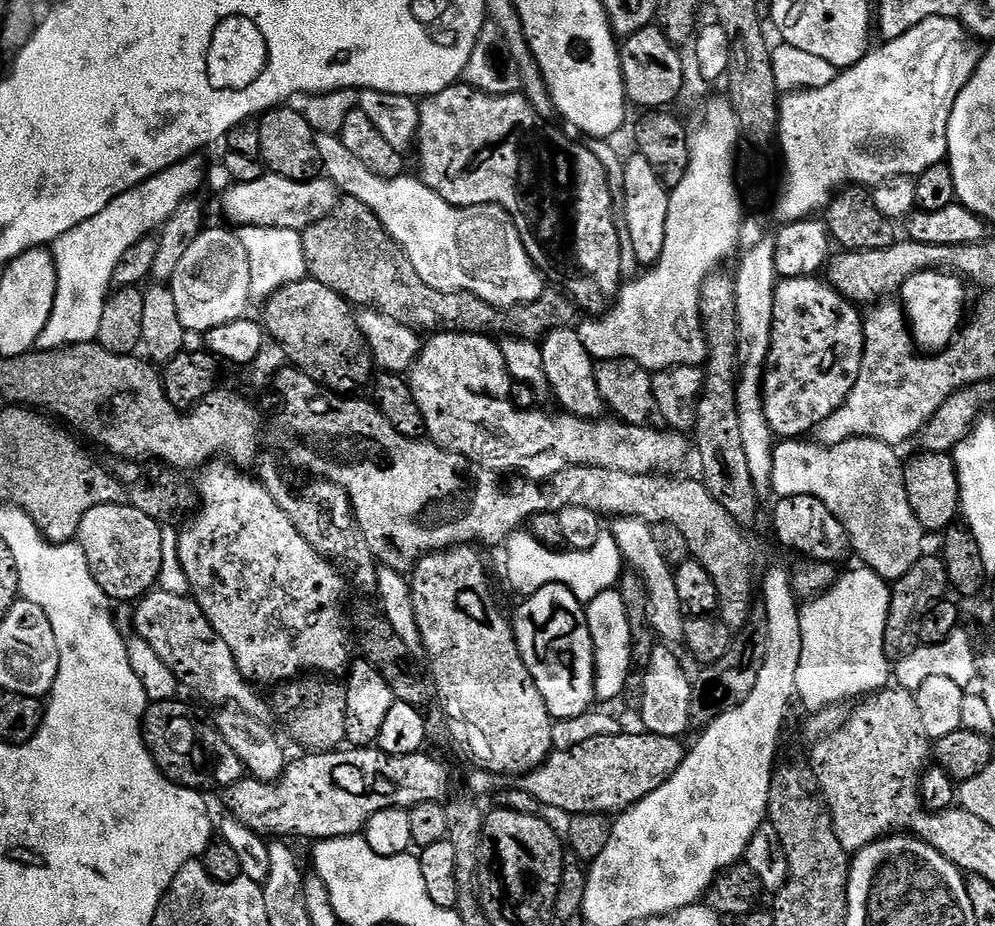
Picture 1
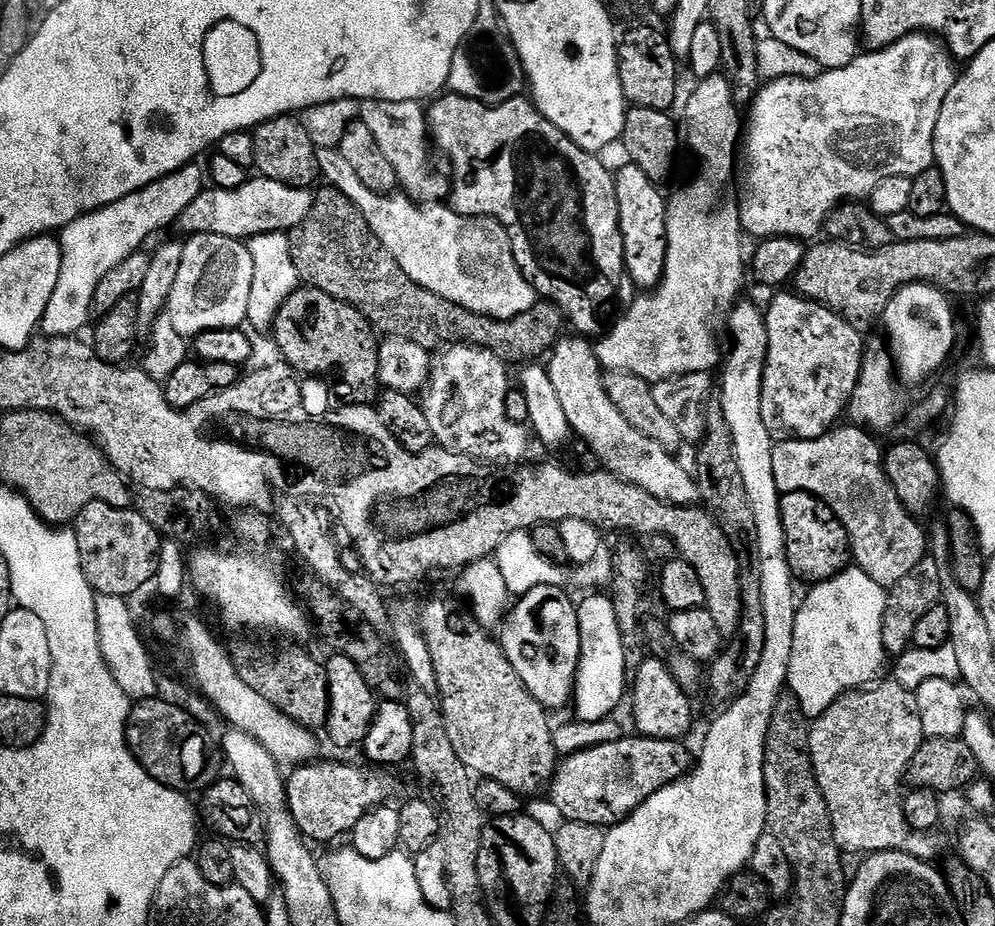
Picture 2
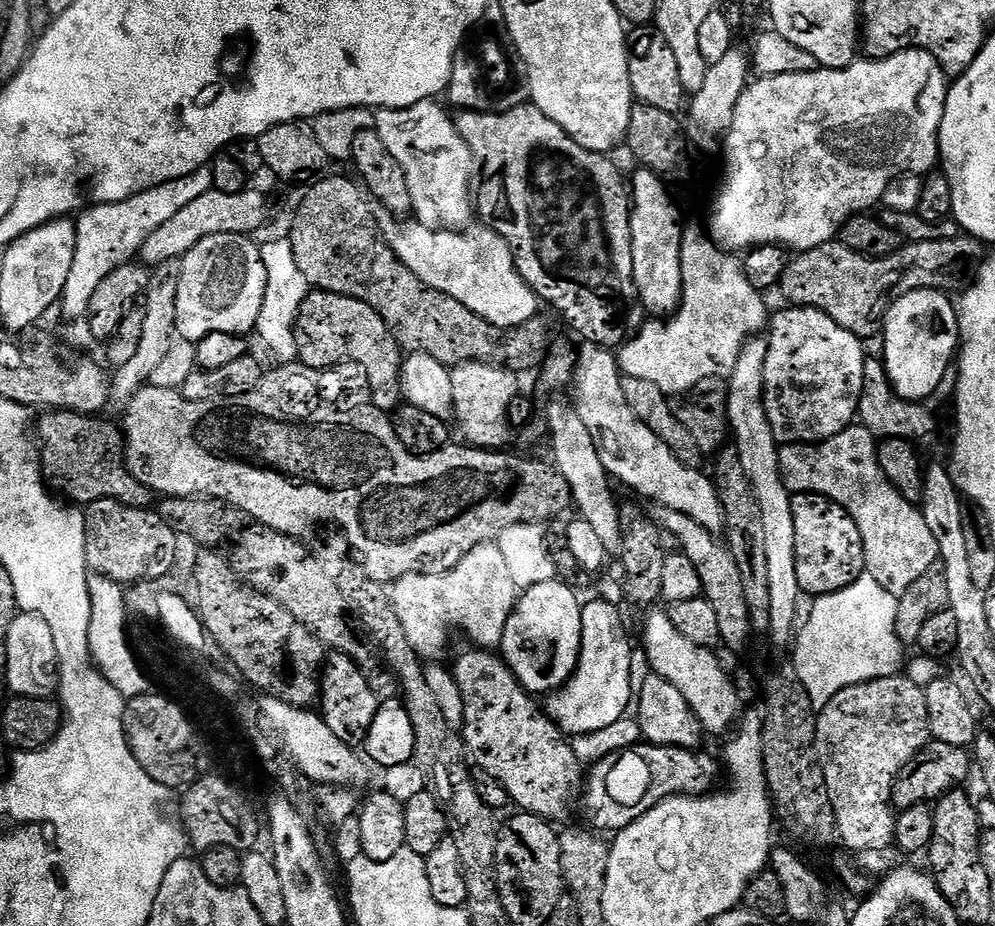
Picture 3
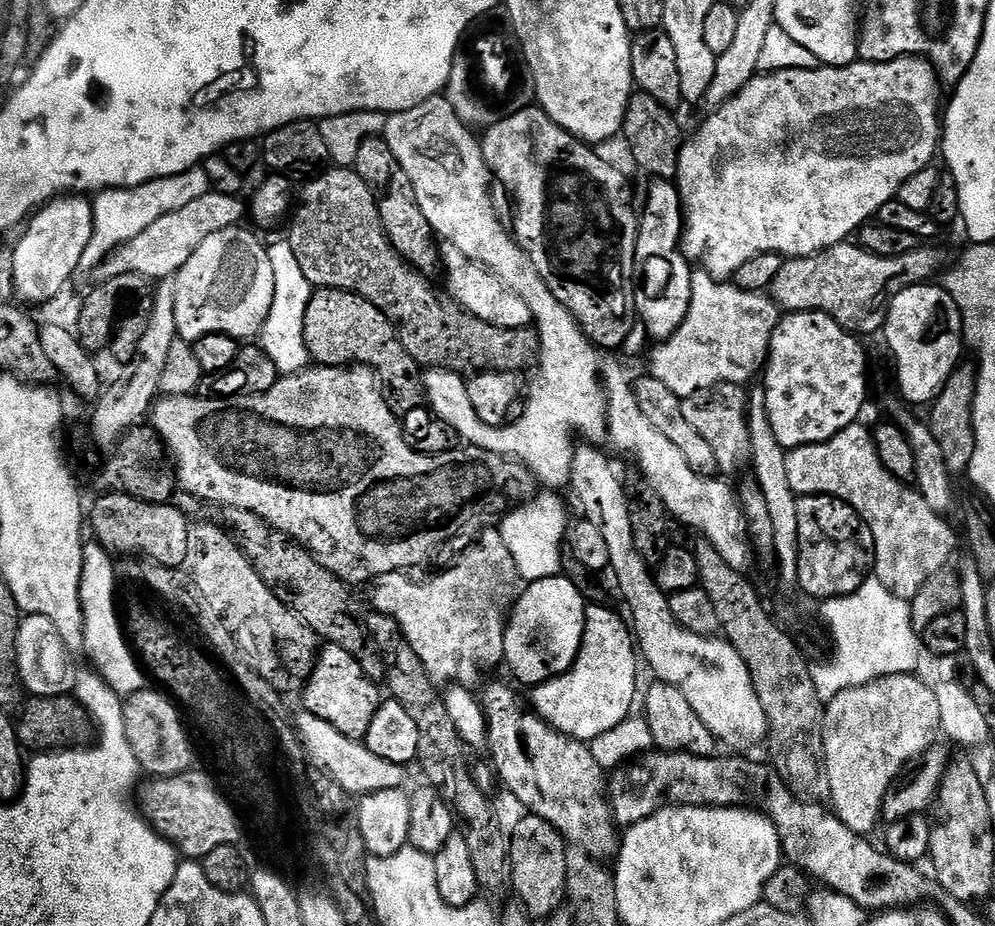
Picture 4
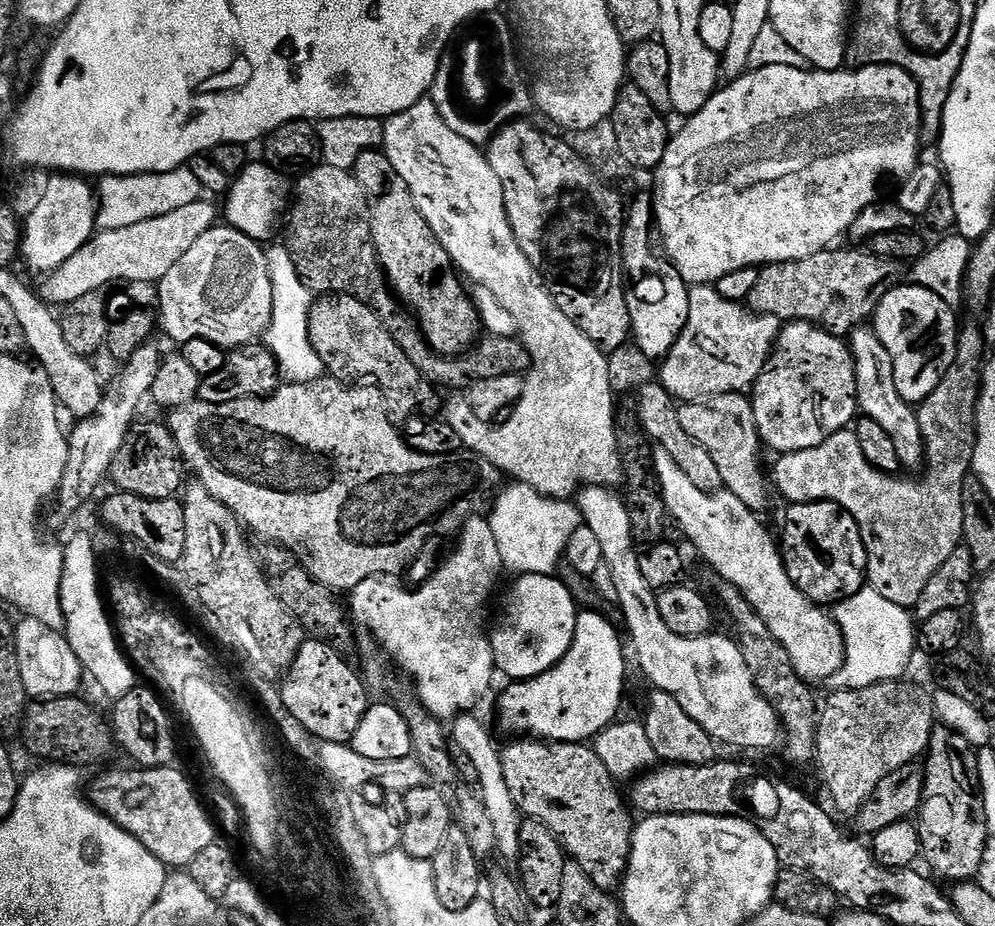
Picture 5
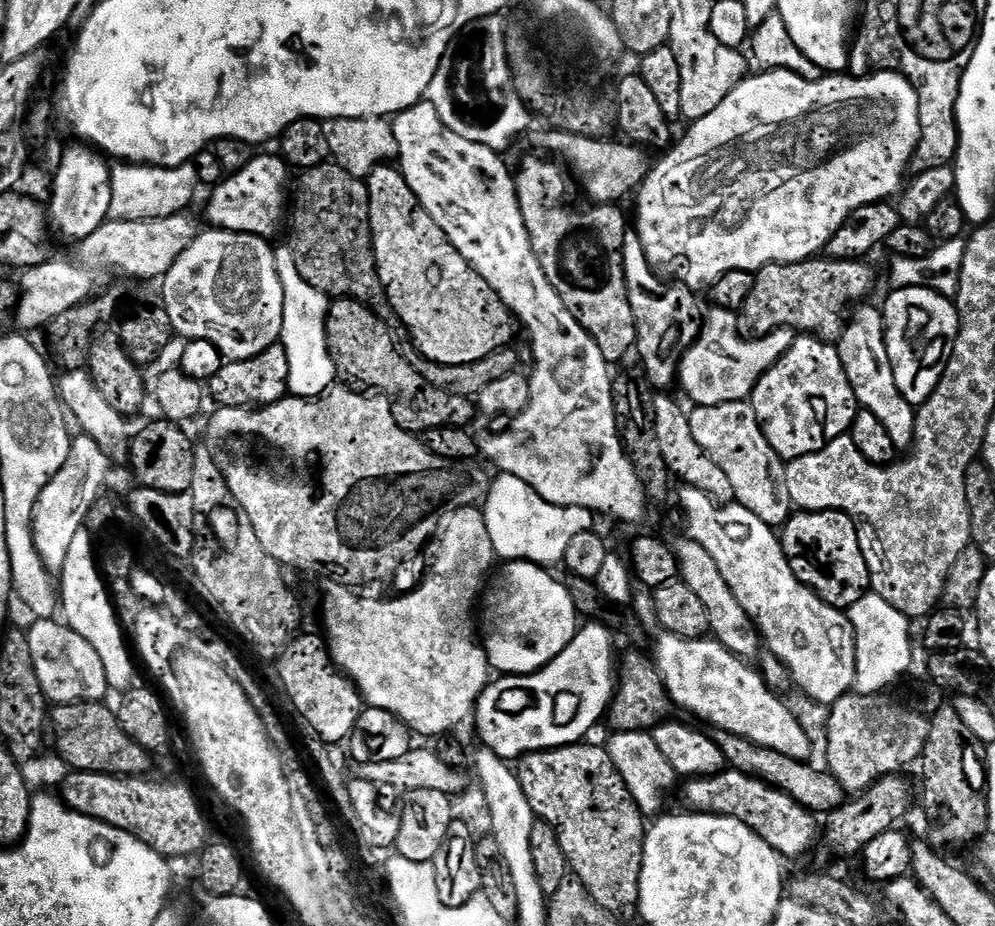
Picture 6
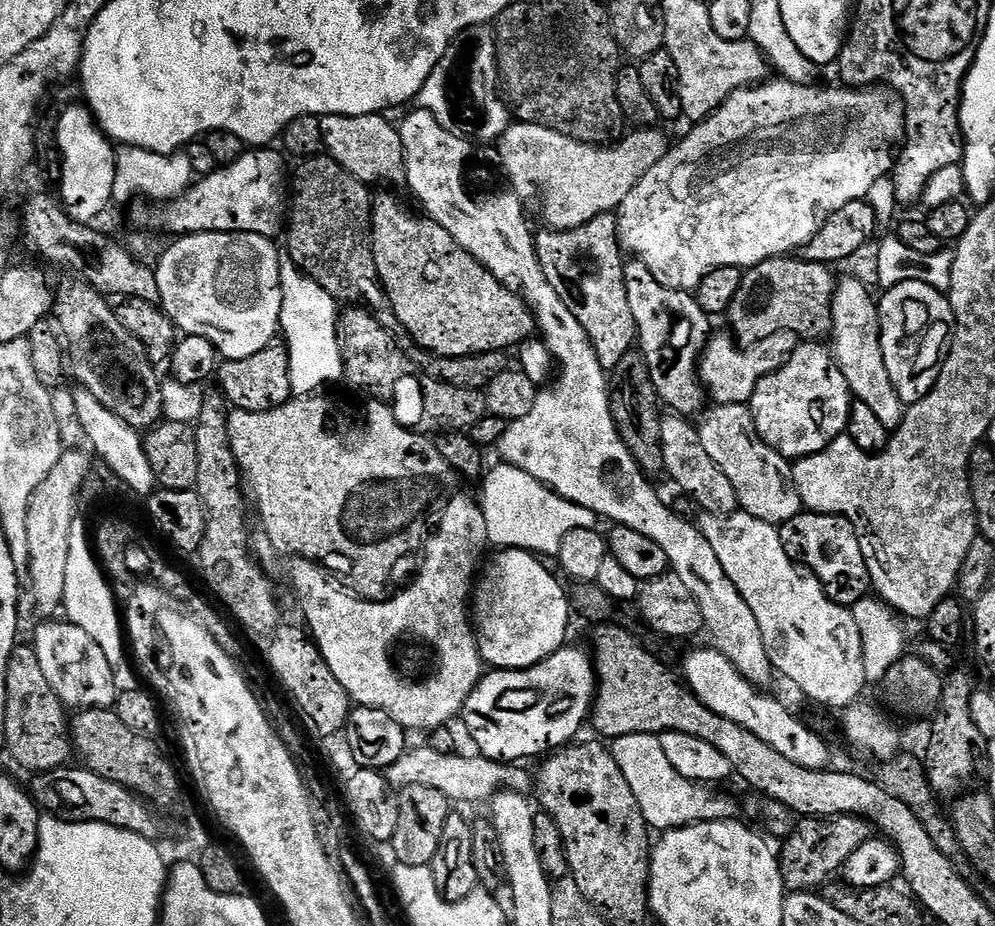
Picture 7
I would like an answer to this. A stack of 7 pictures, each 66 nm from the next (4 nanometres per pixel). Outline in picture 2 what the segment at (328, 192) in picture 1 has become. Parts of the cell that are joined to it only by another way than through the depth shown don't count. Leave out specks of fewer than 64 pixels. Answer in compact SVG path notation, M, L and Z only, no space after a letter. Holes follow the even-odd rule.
M249 178L234 190L209 187L198 194L194 202L179 218L179 227L201 236L209 232L215 236L225 236L231 240L249 241L252 237L272 232L287 233L288 228L299 229L313 206L314 196L303 188L291 188L277 180Z

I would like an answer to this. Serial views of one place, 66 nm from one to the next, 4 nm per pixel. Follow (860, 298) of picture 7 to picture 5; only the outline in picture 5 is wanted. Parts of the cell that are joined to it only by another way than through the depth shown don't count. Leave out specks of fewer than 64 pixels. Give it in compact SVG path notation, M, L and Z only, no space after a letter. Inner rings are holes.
M875 327L855 328L850 334L850 347L852 361L856 367L856 402L859 411L874 422L878 422L878 426L882 426L882 430L890 434L901 469L923 469L926 464L926 453L917 409L906 403L902 394L898 394L898 388L894 386L894 362L890 362L890 354L886 346L882 346Z

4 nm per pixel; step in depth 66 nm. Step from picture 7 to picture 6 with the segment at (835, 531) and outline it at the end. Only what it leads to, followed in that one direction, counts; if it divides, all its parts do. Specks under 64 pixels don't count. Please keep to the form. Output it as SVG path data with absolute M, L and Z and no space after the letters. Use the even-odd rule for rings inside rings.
M820 512L820 518L816 518L816 520L812 518L812 522L816 522L816 532L808 530L808 524L802 524L802 520L798 519L795 514L789 516L788 520L792 526L790 526L790 530L782 530L782 534L800 534L802 538L808 538L808 542L816 548L820 562L838 568L838 578L818 578L818 582L816 582L822 590L830 590L824 599L827 604L841 610L848 610L870 592L870 570L867 569L866 558L863 557L859 540L854 538L854 536L858 536L858 534L854 534L855 522L847 513Z

